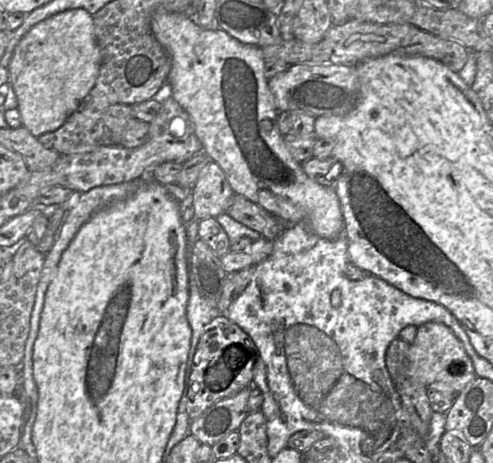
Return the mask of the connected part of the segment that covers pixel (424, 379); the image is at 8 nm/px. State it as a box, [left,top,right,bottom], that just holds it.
[407,322,477,396]

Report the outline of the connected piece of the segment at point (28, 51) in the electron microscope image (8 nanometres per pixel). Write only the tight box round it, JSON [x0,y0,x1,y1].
[8,9,100,138]

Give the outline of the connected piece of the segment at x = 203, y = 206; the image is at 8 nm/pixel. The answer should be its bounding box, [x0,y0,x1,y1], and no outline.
[191,161,233,220]

